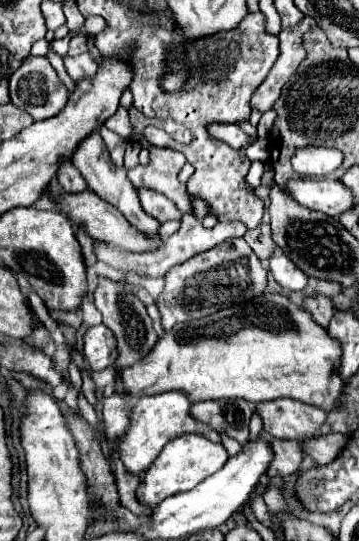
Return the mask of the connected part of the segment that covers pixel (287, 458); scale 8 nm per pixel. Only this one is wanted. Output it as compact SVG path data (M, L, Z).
M275 438L269 442L269 446L275 454L273 462L269 462L269 468L267 468L269 478L283 478L299 470L299 464L303 460L303 450L299 442L285 442Z

